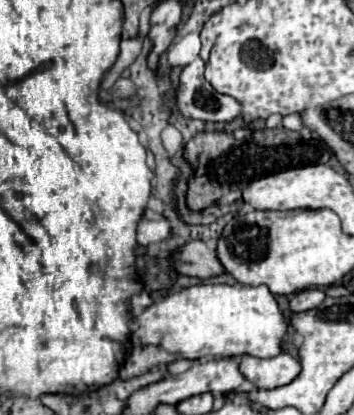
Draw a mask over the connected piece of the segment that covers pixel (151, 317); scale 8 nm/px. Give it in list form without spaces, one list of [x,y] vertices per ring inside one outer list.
[[[191,285],[153,301],[135,319],[139,329],[133,333],[131,353],[119,371],[121,381],[139,377],[159,365],[169,365],[181,359],[193,361],[207,355],[221,359],[245,353],[253,357],[275,357],[283,349],[281,343],[287,333],[285,317],[265,285]]]

